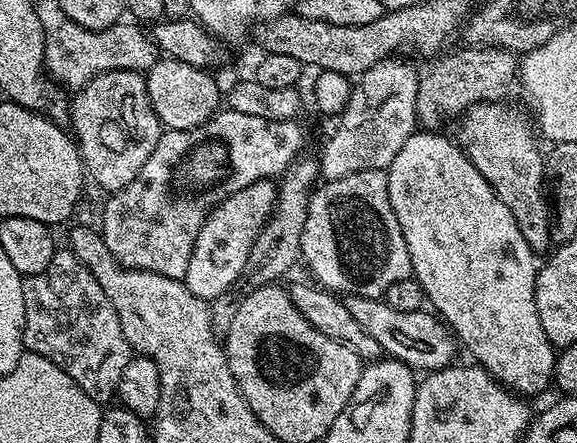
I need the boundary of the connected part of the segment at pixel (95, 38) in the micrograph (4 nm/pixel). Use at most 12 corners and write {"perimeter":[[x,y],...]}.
{"perimeter":[[64,22],[45,67],[64,88],[106,71],[150,71],[161,51],[139,25]]}

